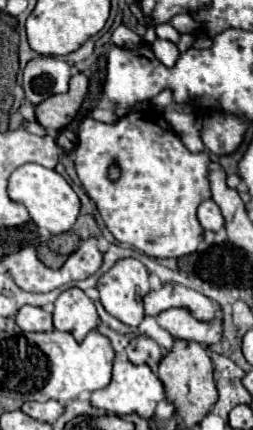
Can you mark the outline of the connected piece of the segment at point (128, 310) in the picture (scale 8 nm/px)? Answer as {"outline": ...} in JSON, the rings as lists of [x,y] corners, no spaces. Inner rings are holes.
{"outline":[[[122,259],[118,261],[108,273],[102,275],[102,279],[98,281],[98,291],[100,291],[100,301],[104,305],[104,309],[116,317],[118,321],[122,321],[128,327],[138,327],[144,319],[144,295],[148,295],[150,291],[150,283],[148,283],[148,271],[146,267],[138,261],[138,259]]]}

